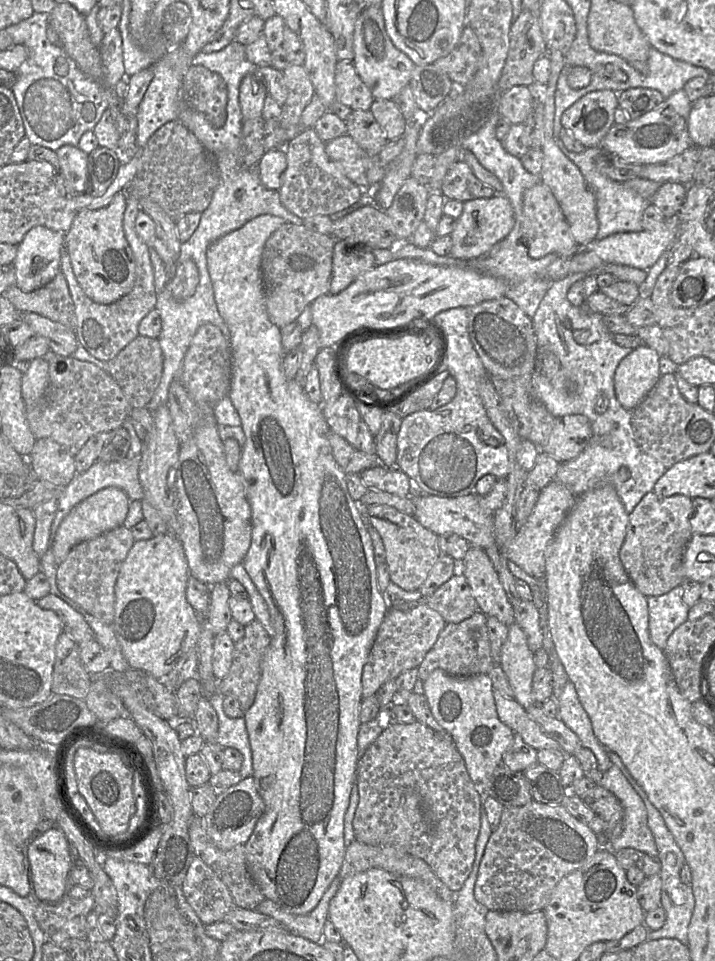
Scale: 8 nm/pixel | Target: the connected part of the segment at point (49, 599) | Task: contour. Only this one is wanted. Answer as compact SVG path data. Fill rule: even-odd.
M49 593L37 600L41 608L53 610L60 617L64 631L76 642L85 643L95 639L94 632L85 617L60 597Z

